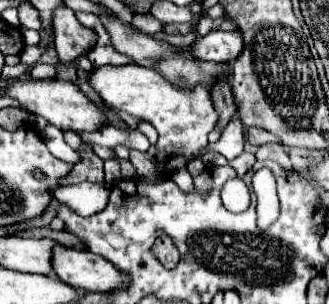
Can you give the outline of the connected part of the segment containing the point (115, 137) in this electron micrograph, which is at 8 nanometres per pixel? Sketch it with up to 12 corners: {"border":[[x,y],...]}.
{"border":[[109,125],[95,133],[81,133],[85,143],[109,149],[125,145],[127,133]]}

